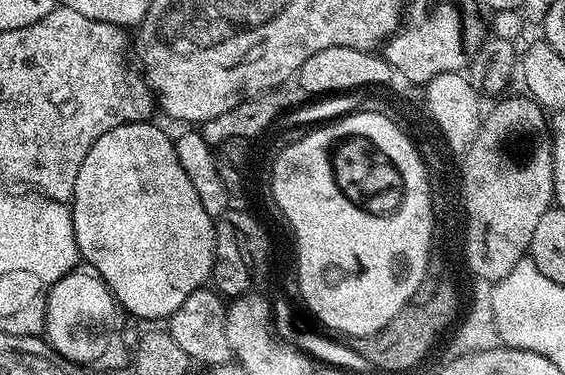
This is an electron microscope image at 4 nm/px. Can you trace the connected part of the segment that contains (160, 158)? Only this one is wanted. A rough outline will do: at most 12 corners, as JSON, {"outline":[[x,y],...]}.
{"outline":[[153,121],[75,177],[78,256],[137,319],[213,273],[215,221]]}

